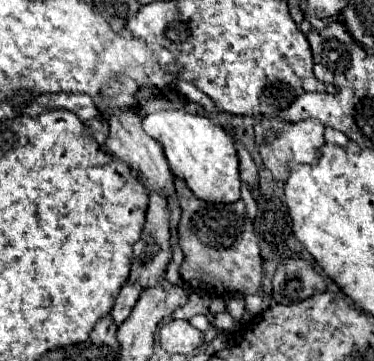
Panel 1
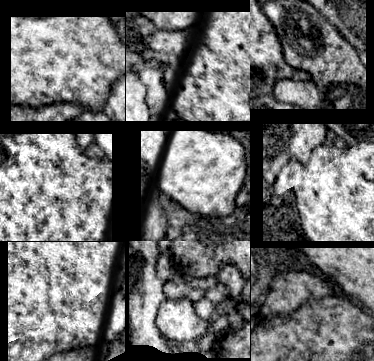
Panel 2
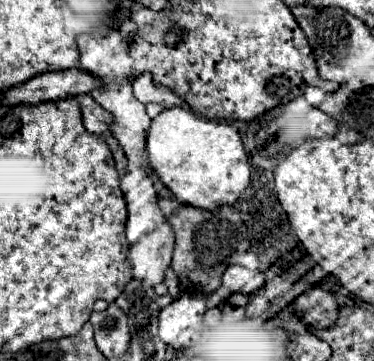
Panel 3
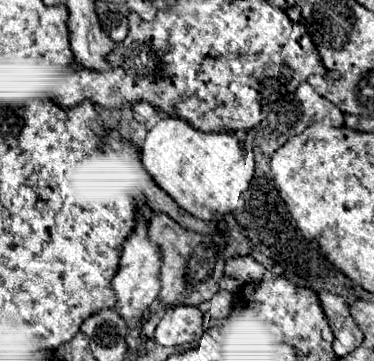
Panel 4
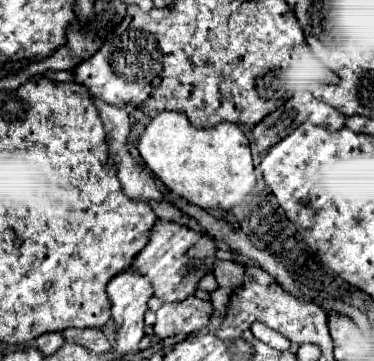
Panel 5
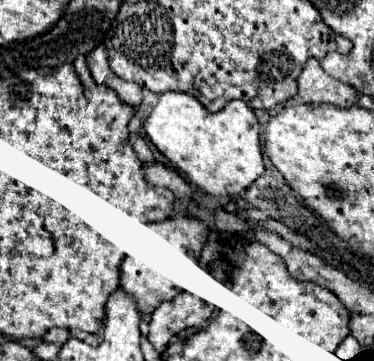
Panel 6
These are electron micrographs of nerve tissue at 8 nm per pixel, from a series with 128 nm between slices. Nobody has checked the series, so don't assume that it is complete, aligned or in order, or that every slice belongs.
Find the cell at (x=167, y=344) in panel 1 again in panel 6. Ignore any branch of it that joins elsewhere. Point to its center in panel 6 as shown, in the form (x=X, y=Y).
(x=189, y=310)

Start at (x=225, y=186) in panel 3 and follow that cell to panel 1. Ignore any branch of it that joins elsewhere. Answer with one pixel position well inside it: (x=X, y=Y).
(x=200, y=151)

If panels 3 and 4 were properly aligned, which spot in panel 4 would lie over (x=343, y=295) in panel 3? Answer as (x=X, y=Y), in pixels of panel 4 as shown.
(x=345, y=287)

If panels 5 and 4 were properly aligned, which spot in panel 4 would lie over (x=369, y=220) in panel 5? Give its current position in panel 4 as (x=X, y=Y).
(x=371, y=212)

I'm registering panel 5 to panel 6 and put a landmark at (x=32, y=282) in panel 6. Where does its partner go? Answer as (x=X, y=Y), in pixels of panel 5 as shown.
(x=31, y=283)

